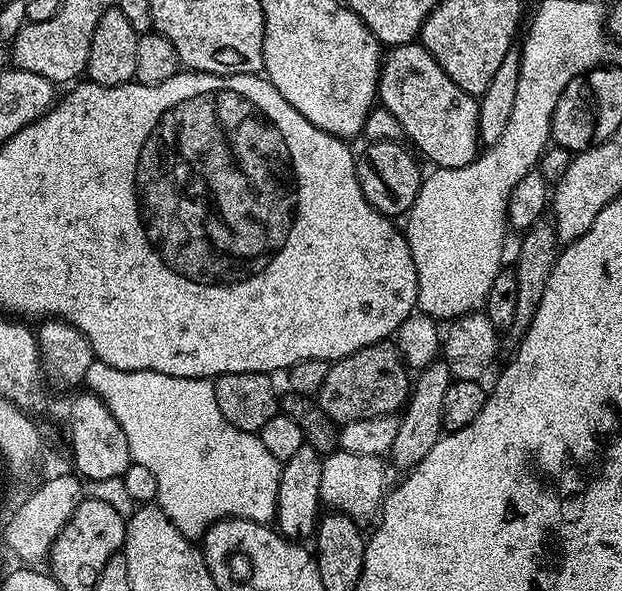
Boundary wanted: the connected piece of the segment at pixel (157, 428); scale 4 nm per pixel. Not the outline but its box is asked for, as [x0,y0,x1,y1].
[82,361,280,540]

